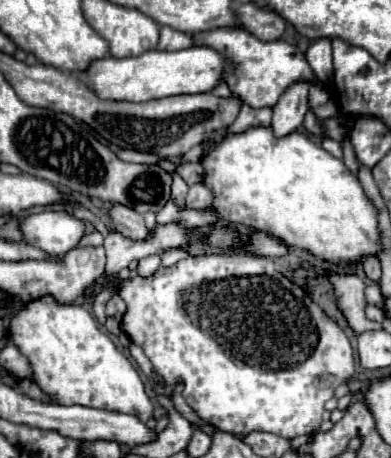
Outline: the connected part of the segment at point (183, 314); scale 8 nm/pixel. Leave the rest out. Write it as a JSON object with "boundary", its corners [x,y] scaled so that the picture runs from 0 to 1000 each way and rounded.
{"boundary":[[[522,557],[522,561],[476,561],[455,570],[440,583],[409,583],[389,605],[343,605],[332,614],[307,614],[302,605],[286,609],[286,618],[302,622],[302,644],[322,657],[322,683],[312,697],[312,718],[322,731],[368,762],[373,779],[389,788],[399,814],[425,836],[425,849],[414,849],[409,836],[394,841],[404,858],[435,862],[435,854],[450,845],[455,828],[471,836],[471,871],[486,889],[496,889],[501,906],[547,928],[563,941],[624,954],[645,941],[691,941],[731,959],[752,959],[762,950],[793,945],[798,937],[818,937],[829,880],[854,867],[854,849],[875,836],[885,836],[905,819],[905,766],[880,731],[880,723],[808,666],[798,662],[772,627],[762,627],[752,614],[731,609],[691,566],[680,561],[634,561],[634,557]]]}

